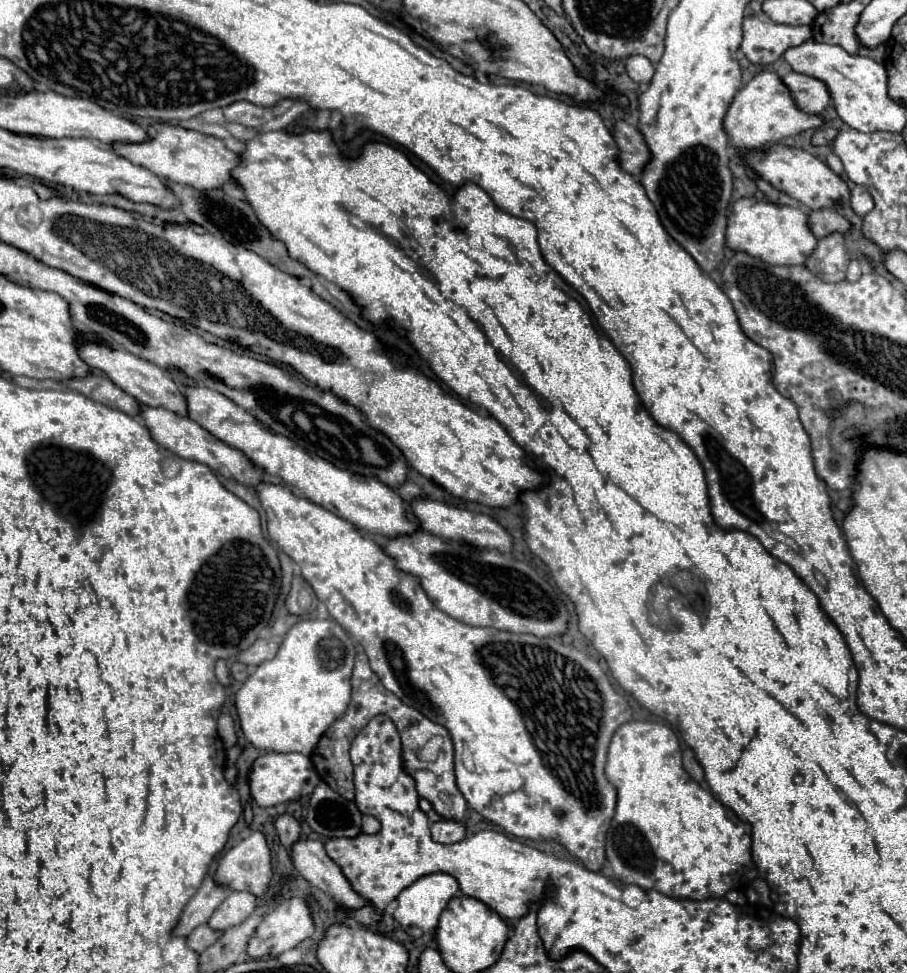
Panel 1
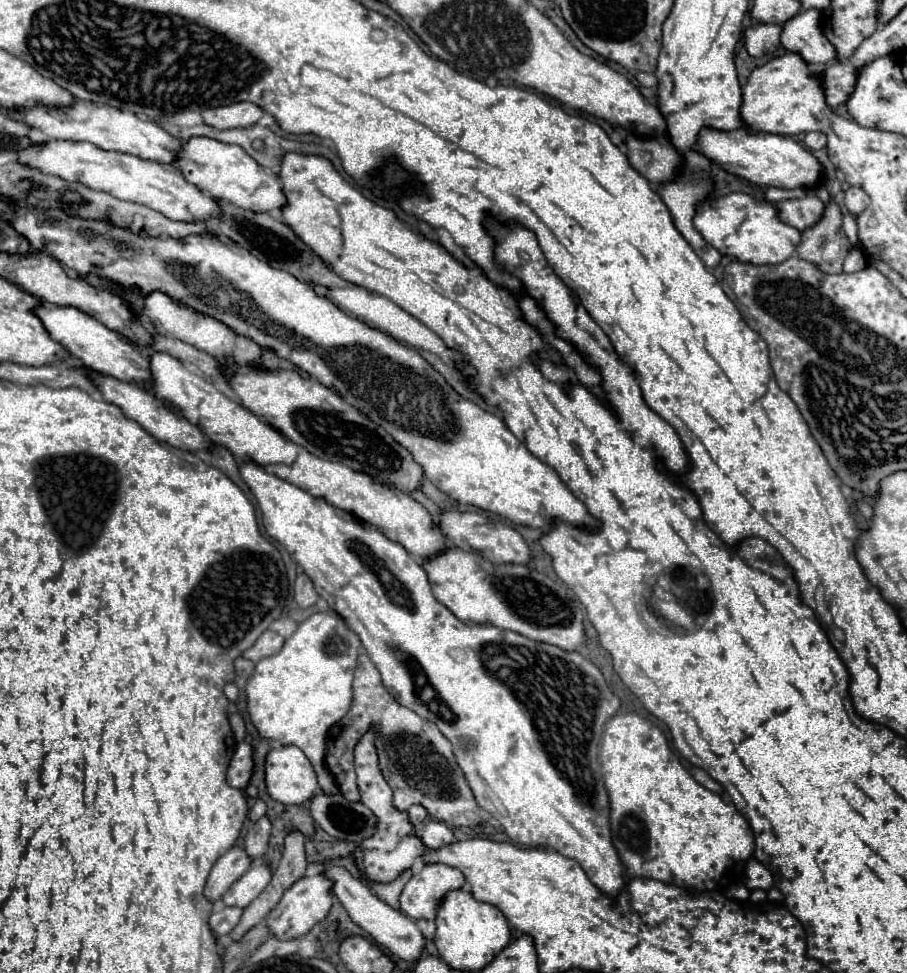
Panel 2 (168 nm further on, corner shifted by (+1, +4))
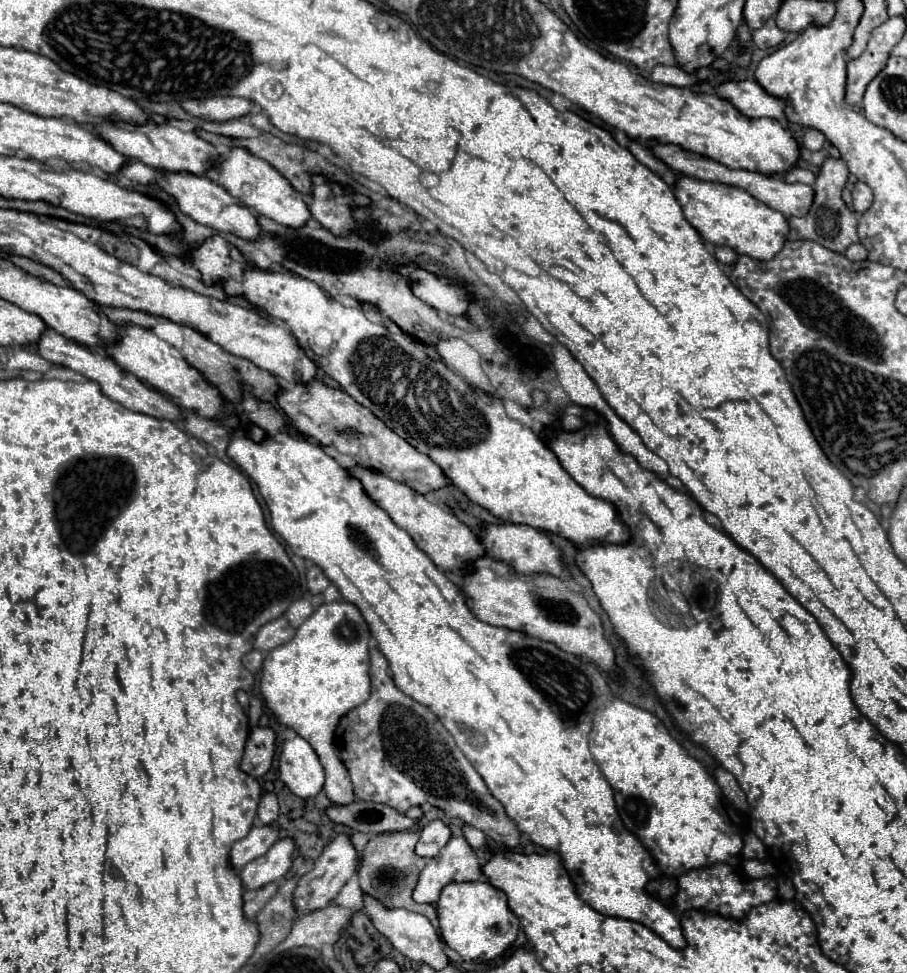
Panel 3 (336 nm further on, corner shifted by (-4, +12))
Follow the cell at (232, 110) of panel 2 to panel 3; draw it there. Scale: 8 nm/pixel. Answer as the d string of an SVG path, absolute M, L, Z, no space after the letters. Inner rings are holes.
M203 98L203 100L185 100L183 110L187 110L189 114L203 118L203 120L215 120L215 122L227 122L227 120L235 120L235 118L243 118L247 114L251 114L253 110L253 102L247 98Z

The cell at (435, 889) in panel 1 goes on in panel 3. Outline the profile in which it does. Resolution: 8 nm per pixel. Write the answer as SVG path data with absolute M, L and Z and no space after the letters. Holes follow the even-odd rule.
M463 836L451 838L435 858L426 859L425 868L419 874L417 886L413 890L413 900L419 904L435 904L445 884L471 882L479 878L481 864L477 852Z

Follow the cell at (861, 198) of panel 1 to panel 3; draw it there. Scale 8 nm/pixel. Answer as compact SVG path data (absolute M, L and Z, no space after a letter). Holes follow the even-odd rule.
M857 182L851 194L853 194L853 206L855 206L857 214L863 214L871 206L871 202L873 202L871 188L865 182Z

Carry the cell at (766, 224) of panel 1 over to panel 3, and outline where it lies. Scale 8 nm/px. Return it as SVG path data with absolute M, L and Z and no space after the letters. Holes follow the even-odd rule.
M679 176L675 188L675 196L683 208L685 218L707 242L729 246L737 254L745 254L755 260L771 260L775 254L779 254L779 250L783 250L789 234L787 218L753 198L743 188L719 182L703 182L689 176Z

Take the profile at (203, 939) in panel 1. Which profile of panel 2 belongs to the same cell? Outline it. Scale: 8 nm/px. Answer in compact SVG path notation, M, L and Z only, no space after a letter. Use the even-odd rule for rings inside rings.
M224 906L224 908L216 910L216 912L210 916L210 928L212 928L212 932L214 932L218 938L230 934L230 932L234 930L234 926L238 924L242 912L244 912L244 910L238 908L238 906L228 906L228 908Z

